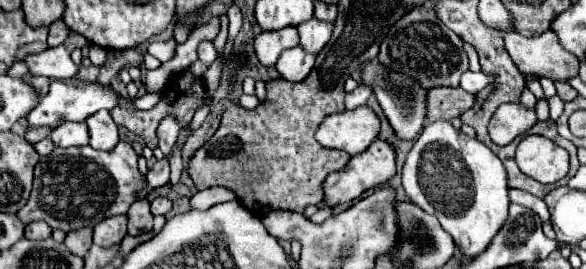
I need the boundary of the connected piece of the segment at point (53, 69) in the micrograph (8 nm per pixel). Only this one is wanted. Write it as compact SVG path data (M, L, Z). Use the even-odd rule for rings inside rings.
M71 34L71 38L57 48L47 48L39 54L29 54L25 58L29 74L45 76L49 80L73 78L77 74L77 64L71 60L71 52L83 44L87 44L87 42L83 42L81 36Z

